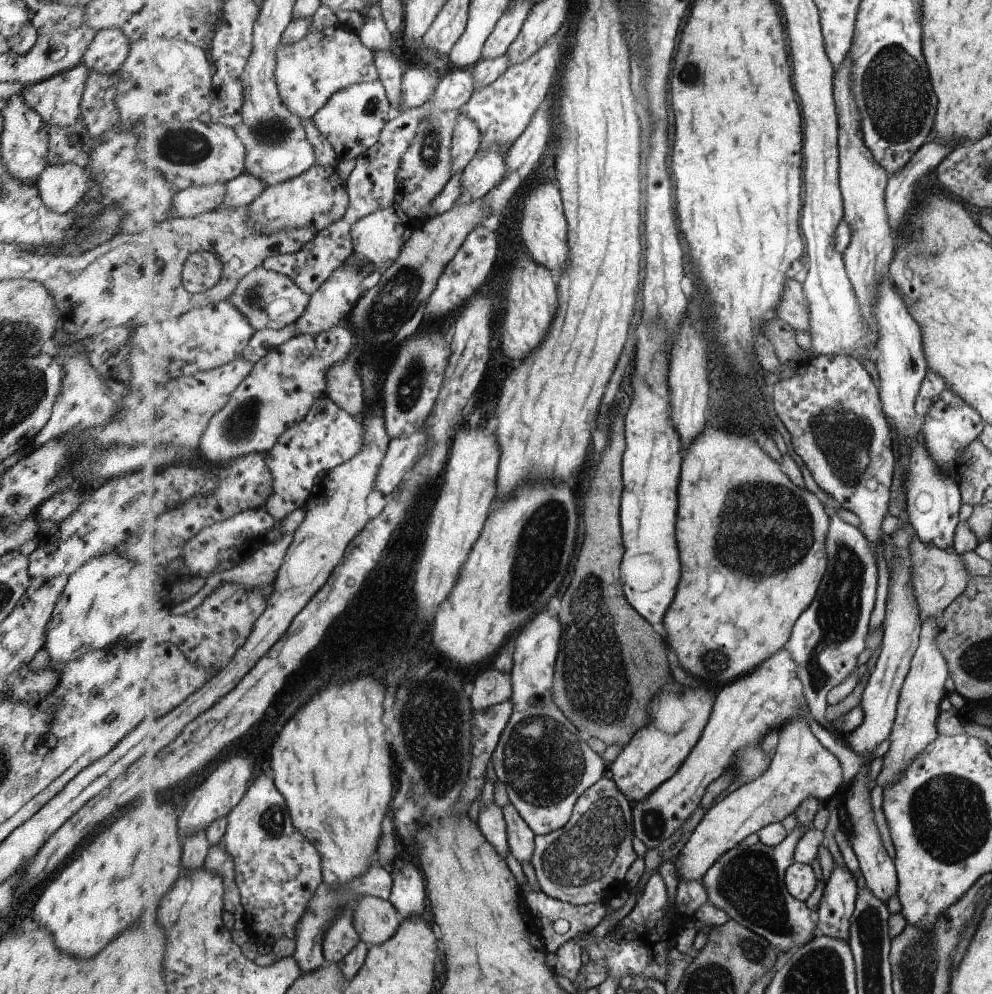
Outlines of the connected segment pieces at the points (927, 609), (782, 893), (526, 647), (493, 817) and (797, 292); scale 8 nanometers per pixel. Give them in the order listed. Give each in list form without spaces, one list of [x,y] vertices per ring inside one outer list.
[[[918,535],[914,536],[912,550],[912,575],[910,586],[918,602],[918,609],[923,623],[935,619],[947,610],[951,603],[961,596],[973,578],[966,569],[965,563],[958,553],[947,552],[937,545],[923,542]]]
[[[796,826],[781,844],[774,847],[766,845],[761,840],[754,845],[737,845],[720,856],[701,882],[705,887],[708,902],[723,909],[729,918],[737,920],[743,927],[764,936],[779,950],[779,954],[793,953],[818,933],[816,914],[809,909],[805,901],[800,901],[791,894],[786,883],[786,872],[795,863],[795,846],[804,833],[802,827]]]
[[[549,610],[535,616],[535,620],[529,622],[529,626],[517,635],[514,667],[511,672],[514,684],[511,698],[514,702],[514,713],[492,756],[497,780],[506,786],[510,802],[517,807],[537,835],[548,835],[563,828],[571,820],[572,810],[580,796],[605,776],[607,768],[603,758],[589,748],[587,736],[565,716],[553,700],[552,690],[556,662],[561,652],[561,640],[563,624]]]
[[[495,800],[479,810],[479,823],[487,840],[495,846],[504,857],[510,851],[508,826],[504,817],[504,810]]]
[[[789,274],[782,301],[776,306],[775,316],[786,320],[793,328],[810,332],[808,302],[803,285]]]

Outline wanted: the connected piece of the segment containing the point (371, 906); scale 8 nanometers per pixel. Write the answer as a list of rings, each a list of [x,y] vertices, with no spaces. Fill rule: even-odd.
[[[365,894],[354,906],[354,925],[369,946],[385,944],[396,934],[405,917],[389,900]]]

